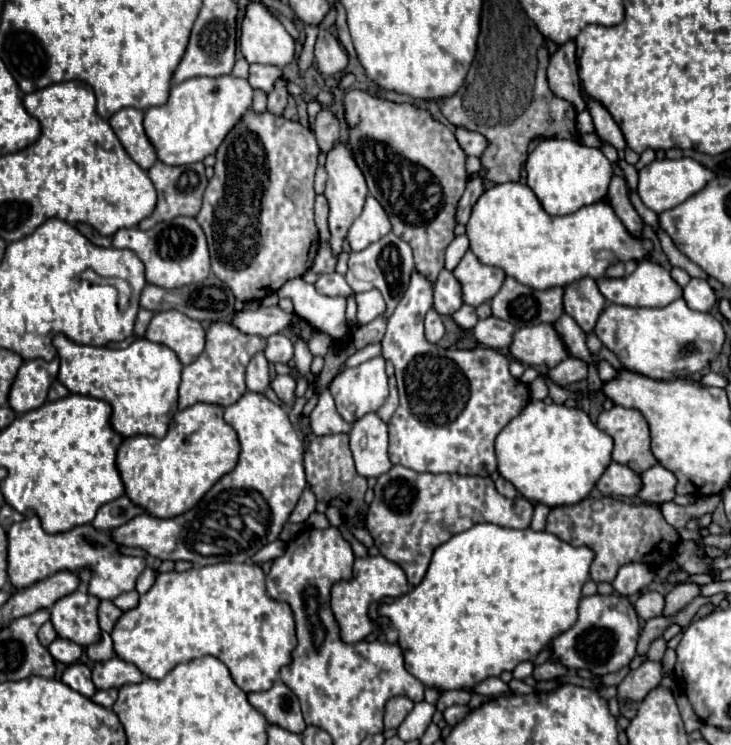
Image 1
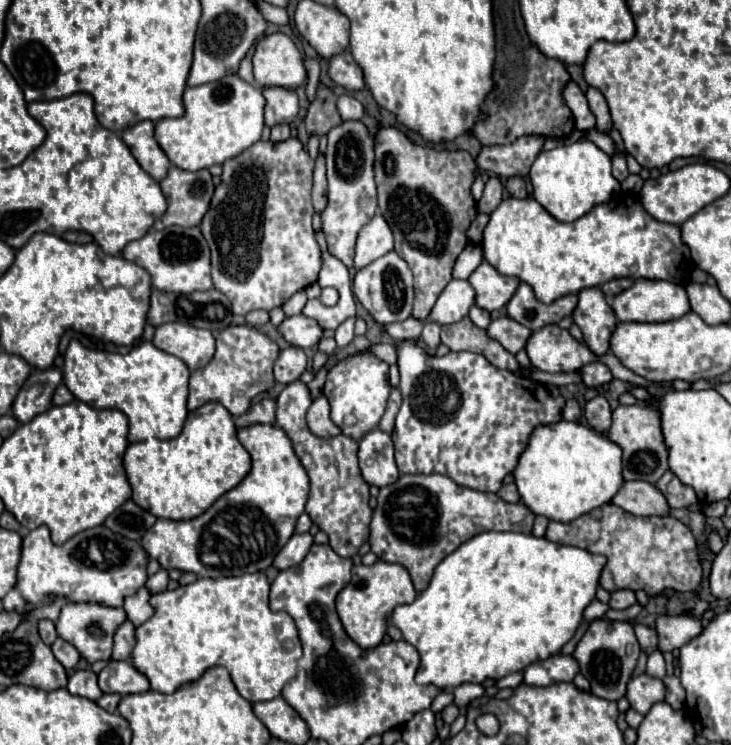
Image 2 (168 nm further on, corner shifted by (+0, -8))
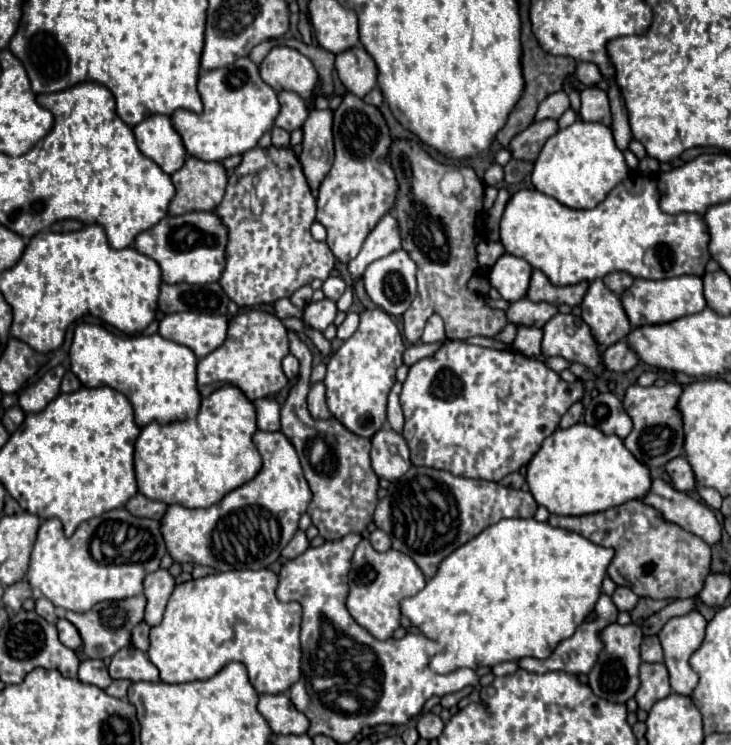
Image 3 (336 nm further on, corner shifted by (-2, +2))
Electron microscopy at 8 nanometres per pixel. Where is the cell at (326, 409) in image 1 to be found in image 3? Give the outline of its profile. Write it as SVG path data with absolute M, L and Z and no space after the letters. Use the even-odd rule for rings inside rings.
M322 382L312 384L312 390L308 394L308 410L314 418L330 418L330 412L326 406L326 386Z

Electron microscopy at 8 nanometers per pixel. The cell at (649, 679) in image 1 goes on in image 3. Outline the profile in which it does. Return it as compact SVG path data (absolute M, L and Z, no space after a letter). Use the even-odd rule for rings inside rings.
M642 664L640 666L640 688L636 692L636 702L640 710L650 710L654 702L666 698L672 692L668 670L664 664Z

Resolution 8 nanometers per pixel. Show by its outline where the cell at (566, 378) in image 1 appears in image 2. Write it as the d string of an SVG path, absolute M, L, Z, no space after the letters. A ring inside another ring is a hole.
M592 362L592 364L586 364L582 370L582 380L588 388L598 388L598 386L604 386L608 384L614 376L610 372L610 368L604 364L604 362Z

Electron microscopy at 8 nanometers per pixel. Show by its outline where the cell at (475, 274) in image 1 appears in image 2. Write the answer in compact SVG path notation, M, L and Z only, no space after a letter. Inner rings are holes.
M482 262L476 268L476 272L468 278L468 282L476 290L476 304L488 312L504 308L508 300L514 296L516 288L520 286L518 278L500 274L488 262Z

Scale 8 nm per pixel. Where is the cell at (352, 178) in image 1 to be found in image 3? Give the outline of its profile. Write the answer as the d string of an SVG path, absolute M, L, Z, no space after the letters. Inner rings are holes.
M350 92L334 110L332 130L336 158L318 192L316 220L328 230L326 244L330 246L336 260L348 264L352 258L356 258L368 232L386 212L390 212L394 204L396 176L388 164L388 148L392 140L380 110L362 102Z

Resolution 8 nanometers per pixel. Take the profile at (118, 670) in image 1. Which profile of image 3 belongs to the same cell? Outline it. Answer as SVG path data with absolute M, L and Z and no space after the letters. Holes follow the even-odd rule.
M128 646L112 656L108 674L114 680L118 678L126 678L132 682L140 682L140 680L156 682L158 680L158 668L148 660L148 656L142 650L134 646Z

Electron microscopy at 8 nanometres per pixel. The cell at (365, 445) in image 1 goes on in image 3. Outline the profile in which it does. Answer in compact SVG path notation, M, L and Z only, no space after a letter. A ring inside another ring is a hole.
M380 428L372 438L372 468L378 474L378 478L384 480L396 480L402 474L408 472L410 468L410 456L408 456L408 446L398 434L398 446L396 446L396 434L390 428Z

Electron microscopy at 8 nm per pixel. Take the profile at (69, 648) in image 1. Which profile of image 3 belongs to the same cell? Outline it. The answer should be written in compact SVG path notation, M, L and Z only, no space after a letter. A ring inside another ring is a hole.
M60 618L60 620L56 622L56 628L58 628L58 634L60 634L60 642L62 642L64 646L68 646L70 650L76 650L76 648L82 644L78 630L76 630L68 620Z

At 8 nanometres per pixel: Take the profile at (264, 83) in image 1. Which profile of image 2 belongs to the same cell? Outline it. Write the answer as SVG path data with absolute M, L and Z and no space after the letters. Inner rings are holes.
M264 88L266 96L266 126L276 124L292 124L298 116L298 96L288 88Z

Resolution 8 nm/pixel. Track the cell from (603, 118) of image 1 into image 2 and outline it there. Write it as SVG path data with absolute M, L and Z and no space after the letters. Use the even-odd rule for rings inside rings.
M588 88L586 92L586 98L588 98L588 104L590 104L590 110L594 112L596 120L598 120L598 130L600 132L610 132L610 126L612 126L612 120L610 120L610 110L608 110L608 104L602 96L602 92L598 88Z

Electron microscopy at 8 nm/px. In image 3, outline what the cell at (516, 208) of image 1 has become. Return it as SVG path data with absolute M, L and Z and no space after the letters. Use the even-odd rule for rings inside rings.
M640 176L622 180L604 202L592 210L572 210L538 190L518 190L506 204L500 220L500 242L512 256L524 258L532 268L542 270L554 286L568 286L582 280L604 278L610 272L628 272L634 278L672 278L672 276L702 276L710 260L706 224L700 214L666 214L658 204L658 190L654 176Z

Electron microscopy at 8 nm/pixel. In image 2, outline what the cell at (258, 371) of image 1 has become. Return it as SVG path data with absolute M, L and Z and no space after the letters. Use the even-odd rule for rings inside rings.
M270 398L256 402L246 414L236 418L238 428L248 428L254 424L274 424L274 422L276 422L276 402Z

